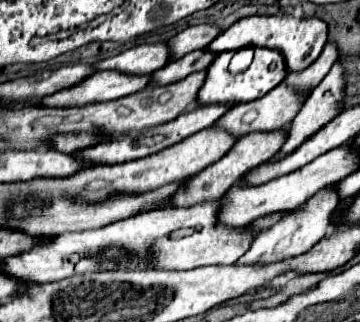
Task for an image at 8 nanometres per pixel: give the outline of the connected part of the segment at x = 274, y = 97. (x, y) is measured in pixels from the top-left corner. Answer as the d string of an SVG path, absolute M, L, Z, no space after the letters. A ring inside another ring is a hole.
M279 84L263 98L257 98L257 102L245 102L229 108L229 112L213 126L221 126L237 138L249 132L271 132L289 124L297 116L297 110L301 110L303 102L305 96L285 84Z

